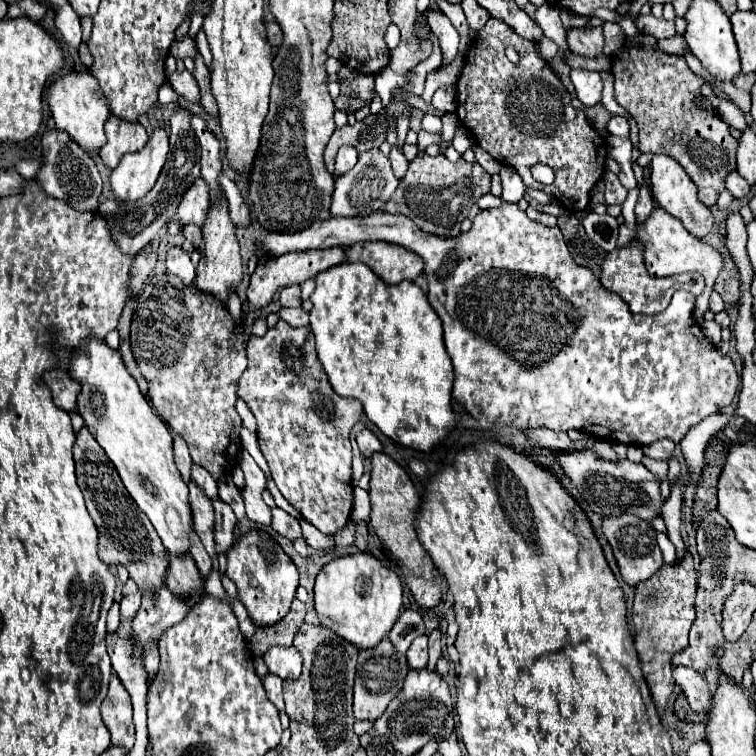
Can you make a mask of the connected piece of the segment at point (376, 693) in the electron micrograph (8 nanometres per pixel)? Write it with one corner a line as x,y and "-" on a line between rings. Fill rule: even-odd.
382,639
382,643
378,643
372,649
362,649
358,655
358,671
356,671
356,683
354,683
354,717
360,721
378,719
378,715
386,711
388,703
402,689
406,673
408,673
406,657
398,653
388,639

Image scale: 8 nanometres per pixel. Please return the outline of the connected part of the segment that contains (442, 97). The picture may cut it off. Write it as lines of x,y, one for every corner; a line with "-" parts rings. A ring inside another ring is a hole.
450,85
450,87
438,87
434,97
432,97
432,107
438,109
438,111
446,111
446,113
454,113
456,111
456,87

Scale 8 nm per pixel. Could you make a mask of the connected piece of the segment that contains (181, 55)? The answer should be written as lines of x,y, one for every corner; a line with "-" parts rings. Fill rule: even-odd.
184,37
184,41
174,41
170,47
170,55
176,59
186,59
186,57
194,57
196,55
196,45
194,39

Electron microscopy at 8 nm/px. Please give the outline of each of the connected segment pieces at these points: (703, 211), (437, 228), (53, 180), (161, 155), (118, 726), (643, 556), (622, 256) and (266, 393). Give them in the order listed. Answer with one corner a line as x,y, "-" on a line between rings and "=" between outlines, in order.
654,155
652,165
650,165
650,183
652,183
652,197
654,197
654,201
664,211
668,211
670,215
680,219
682,225
686,227
686,231
692,233
696,239
702,239
712,229
712,225
714,225
712,211
698,199
694,183
690,181
686,171
672,157
668,157
668,155
=
420,151
416,159
410,161
408,173
400,181
394,199
386,203
386,211
410,217
418,229
430,235
456,237
460,233
460,223
468,215
470,207
476,205
476,201
488,191
490,175
478,163
468,163
464,159
450,163
442,153
438,157
430,157
=
60,129
44,133
42,153
44,153
44,163
36,175
36,181
40,183
40,187
44,187
44,191
48,195
68,203
70,207
76,207
76,211
92,211
94,213
98,209
98,199
102,195
102,179
100,179
98,167
92,161
92,157
86,151
82,151
=
158,127
150,135
144,151
126,153
110,177
116,197
122,201
138,201
144,197
154,187
164,167
168,149
168,131
164,127
=
116,675
110,681
108,695
102,703
102,721
112,735
112,743
122,745
126,751
130,751
134,745
132,703
130,703
128,691
122,687
=
634,515
606,517
602,521
602,533
614,551
616,565
620,569
622,579
630,587
636,587
640,581
650,579
662,567
662,553
660,553
660,547
656,543
656,531
644,519
638,519
=
630,243
624,249
614,249
614,251
610,251
606,255
606,259
602,263
600,283
608,291
620,295
626,301
626,305
630,307
632,313
642,313
642,315
662,313
668,307
674,291
678,291
678,289
686,289
686,291
690,291
696,297
704,291
704,279
698,273
680,273
680,275
672,275
672,277
664,277
664,279
654,279
646,271
644,259
642,259
642,251
638,249
636,243
=
278,321
278,325
274,329
268,329
268,333
264,337
256,337
250,335
248,341
248,369
244,371
242,379
238,381
238,397
246,401
246,405
250,407
252,415
256,417
256,425
258,425
258,443
260,443
260,451
264,453
264,457
268,459
270,471
272,471
272,479
276,483
276,487
280,489
280,493
284,495
284,499
300,513
302,519
306,519
308,523
312,523
318,531
322,531
324,535
334,535
338,529
342,529
348,521
350,521
350,513
352,513
352,447
350,447
350,429
360,421
362,415
362,403
358,399
344,399
340,395
336,395
326,379
326,373
322,371
322,365
318,363
318,355
316,355
316,345
314,345
314,335
310,331
310,327
290,327
286,321

